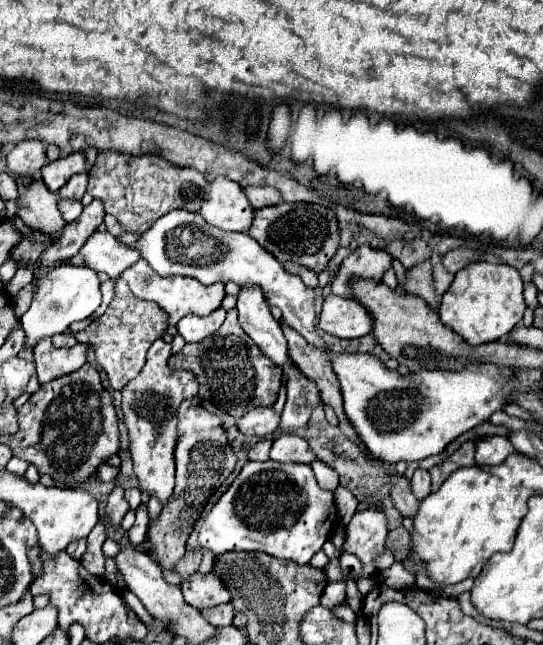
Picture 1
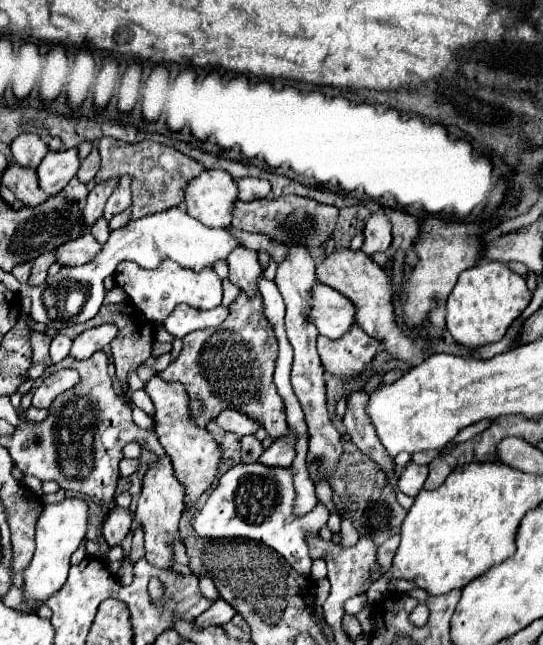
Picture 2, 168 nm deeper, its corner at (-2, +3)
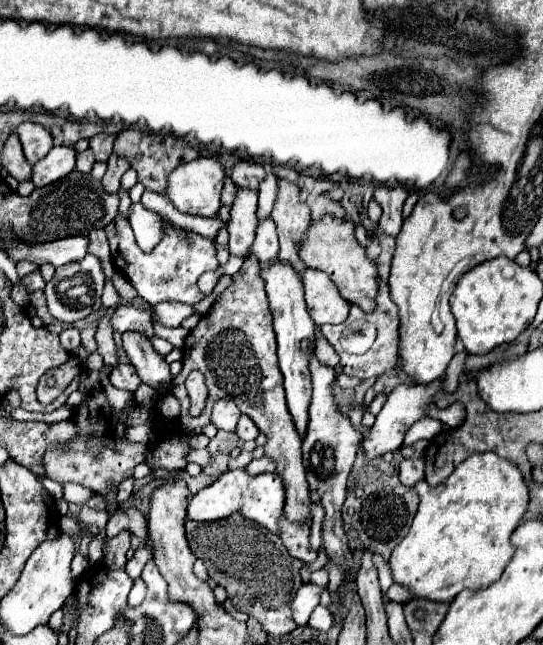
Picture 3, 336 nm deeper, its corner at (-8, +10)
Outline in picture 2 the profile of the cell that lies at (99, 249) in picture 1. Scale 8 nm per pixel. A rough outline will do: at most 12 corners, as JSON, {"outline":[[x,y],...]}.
{"outline":[[92,234],[60,246],[62,266],[82,266],[100,252]]}

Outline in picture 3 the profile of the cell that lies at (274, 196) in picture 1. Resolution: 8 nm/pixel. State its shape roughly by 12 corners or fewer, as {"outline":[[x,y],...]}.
{"outline":[[238,161],[232,181],[238,187],[258,189],[266,171],[258,163]]}

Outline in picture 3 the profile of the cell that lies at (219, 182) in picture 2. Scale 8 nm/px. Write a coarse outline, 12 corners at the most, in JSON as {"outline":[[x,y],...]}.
{"outline":[[198,157],[178,165],[164,197],[180,213],[214,217],[224,169]]}

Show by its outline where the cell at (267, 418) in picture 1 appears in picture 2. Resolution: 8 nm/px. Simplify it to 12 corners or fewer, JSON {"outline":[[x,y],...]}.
{"outline":[[224,410],[216,420],[238,436],[256,434],[260,424],[236,410]]}

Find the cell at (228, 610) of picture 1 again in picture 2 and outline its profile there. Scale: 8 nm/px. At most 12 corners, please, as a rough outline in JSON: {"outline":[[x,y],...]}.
{"outline":[[222,598],[216,600],[196,620],[198,628],[222,626],[236,610]]}

